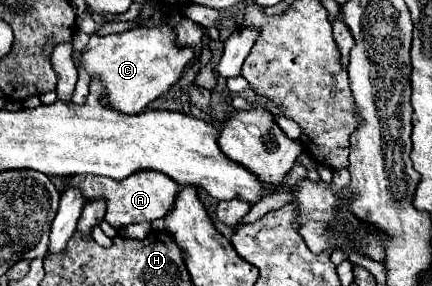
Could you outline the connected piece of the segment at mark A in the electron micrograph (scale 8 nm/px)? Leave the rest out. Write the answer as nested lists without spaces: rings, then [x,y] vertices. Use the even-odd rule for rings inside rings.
[[[137,171],[123,181],[93,177],[93,175],[79,175],[79,177],[75,175],[75,177],[67,179],[67,187],[81,189],[85,201],[105,199],[107,201],[105,221],[117,231],[125,229],[127,225],[133,225],[133,223],[155,221],[155,219],[165,217],[177,197],[177,191],[179,191],[179,185],[175,181],[171,181],[167,175],[161,175],[159,171]]]

